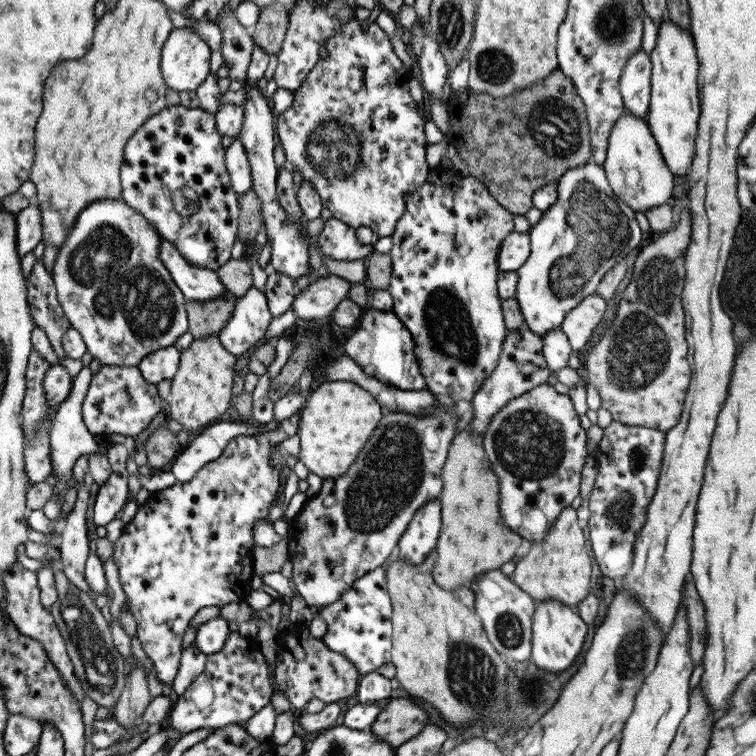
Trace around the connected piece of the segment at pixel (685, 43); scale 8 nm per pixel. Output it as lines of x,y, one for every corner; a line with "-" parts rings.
666,20
660,24
656,48
651,59
651,99
646,116
648,126
660,147
666,166
674,176
687,176
694,158
695,140
701,102
698,89
699,61
694,39
689,30

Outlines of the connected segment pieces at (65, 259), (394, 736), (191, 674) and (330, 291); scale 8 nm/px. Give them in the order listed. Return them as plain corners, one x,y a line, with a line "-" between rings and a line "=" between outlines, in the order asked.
122,198
116,200
100,199
92,202
92,204
89,204
80,212
64,241
63,247
60,247
57,251
57,257
54,261
54,266
52,266
51,275
57,290
58,303
62,307
66,318
70,321
71,327
80,332
82,340
84,340
87,346
87,351
92,354
94,359
99,360
102,365
137,366
144,356
148,356
148,353
174,345
178,337
189,330
187,310
185,307
187,300
181,290
176,286
168,269
160,260
159,250
161,240
162,236
159,236
158,231
148,220
137,210
130,208
=
393,698
369,729
392,748
408,742
430,722
428,713
409,698
=
195,644
181,650
180,666
176,678
170,683
174,697
180,697
181,693
191,685
191,681
204,669
207,654
204,654
=
336,275
311,280
310,285
296,293
291,309
298,321
325,320
340,302
347,299
351,282

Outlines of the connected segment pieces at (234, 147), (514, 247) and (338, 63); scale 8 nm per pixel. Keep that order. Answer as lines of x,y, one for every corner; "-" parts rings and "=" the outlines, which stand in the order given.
236,138
228,148
225,148
225,166
233,189
238,196
251,189
253,185
250,164
245,146
=
512,231
503,240
499,252
499,269
504,272
516,271
528,260
531,240
528,233
=
353,18
346,21
330,36
323,44
323,55
316,67
312,69
304,80
300,89
293,92
294,103
288,110
280,113
276,117
275,130
280,138
282,150
286,154
286,166
290,170
300,171
303,180
310,181
315,184
318,194
324,207
328,208
333,214
334,219
341,220
346,227
360,228
360,226
368,226
379,237
391,236
394,232
396,223
405,211
406,196
412,194
421,184
428,178
428,173
432,170
426,162
426,150
428,143
424,136
424,118
420,117
418,105
412,99
409,92
409,81
412,79
408,68
403,64
402,60
395,54
392,38
386,35
375,23
370,24
366,30
362,28
362,21

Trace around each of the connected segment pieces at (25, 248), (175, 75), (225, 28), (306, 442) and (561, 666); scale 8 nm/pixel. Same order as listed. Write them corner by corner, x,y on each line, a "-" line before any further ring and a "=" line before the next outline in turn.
35,201
20,211
16,217
17,251
20,258
43,240
41,210
=
174,28
161,53
161,71
166,87
176,92
197,91
208,78
212,49
198,33
=
226,7
220,13
216,25
222,31
221,54
229,69
229,79
245,82
254,50
253,36
238,22
232,7
=
333,380
324,382
314,391
310,391
305,405
301,408
298,436
300,437
299,460
309,472
314,472
324,480
343,475
348,467
355,462
359,452
363,450
366,440
372,436
372,430
378,426
382,418
381,404
365,388
347,380
=
557,600
535,603
532,615
531,659
536,662
538,668
544,668
548,672
562,672
574,664
590,631
574,607

